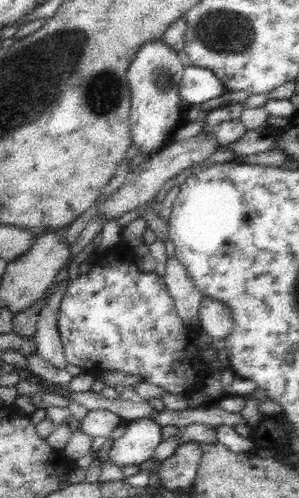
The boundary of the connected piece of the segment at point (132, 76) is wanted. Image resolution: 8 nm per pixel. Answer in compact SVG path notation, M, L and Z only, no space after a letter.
M161 37L142 44L129 65L126 77L131 94L131 146L135 145L139 154L145 152L151 155L167 146L177 122L180 121L181 111L185 109L180 98L180 86L186 67L177 53Z

